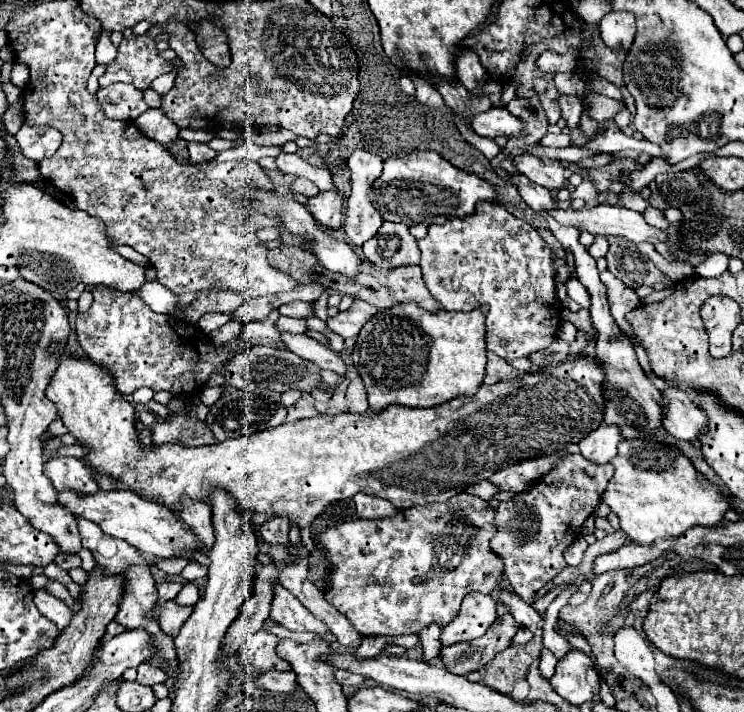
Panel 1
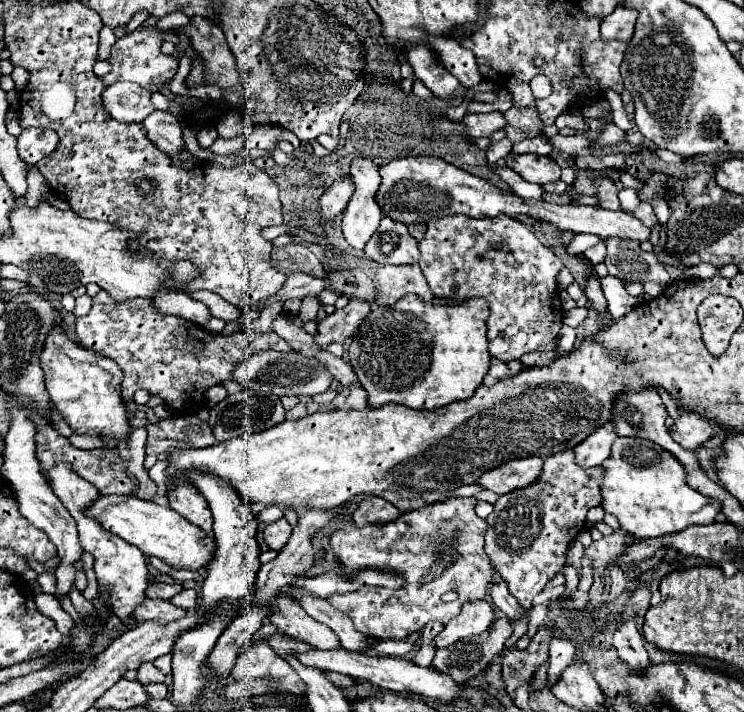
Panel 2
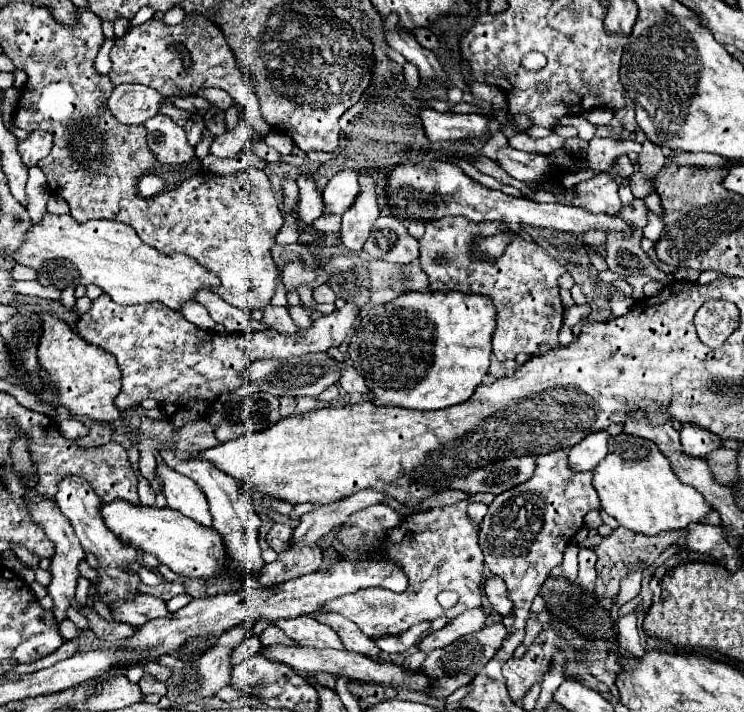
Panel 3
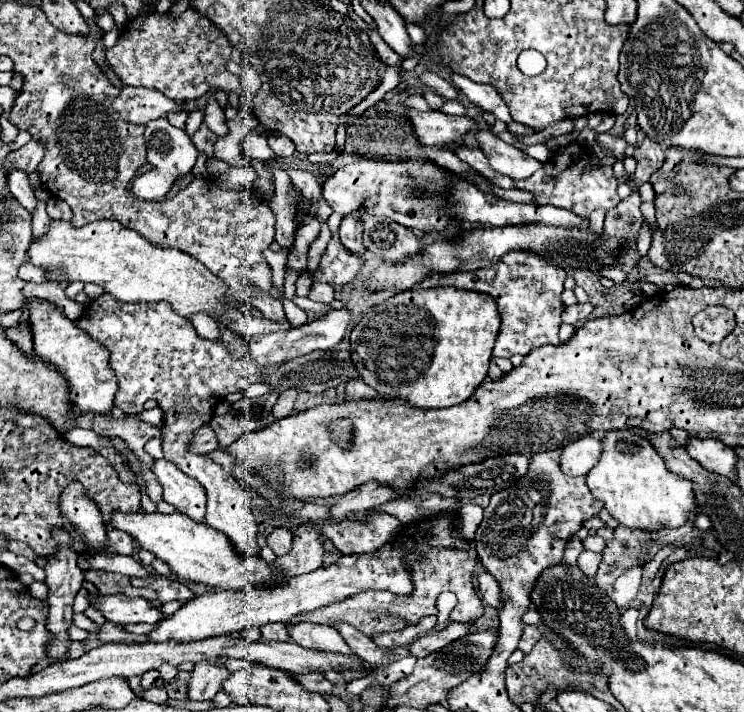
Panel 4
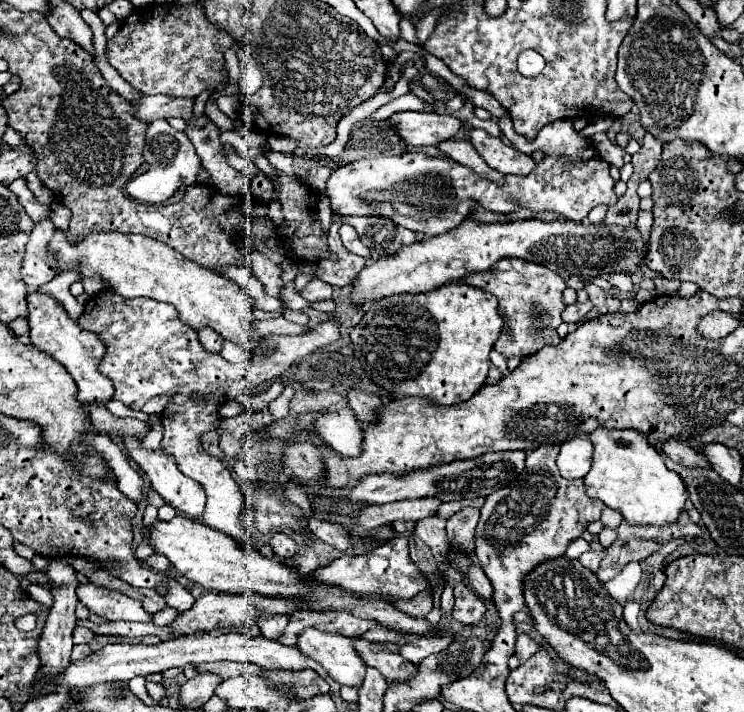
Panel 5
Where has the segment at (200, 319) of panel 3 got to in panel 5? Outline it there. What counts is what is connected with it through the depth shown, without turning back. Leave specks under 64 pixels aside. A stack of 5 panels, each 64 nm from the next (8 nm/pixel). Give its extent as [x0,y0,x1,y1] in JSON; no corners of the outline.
[198,327,224,352]

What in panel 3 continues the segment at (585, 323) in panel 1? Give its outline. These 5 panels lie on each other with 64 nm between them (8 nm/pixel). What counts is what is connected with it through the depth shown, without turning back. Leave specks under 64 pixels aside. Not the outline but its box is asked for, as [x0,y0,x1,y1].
[564,304,590,328]

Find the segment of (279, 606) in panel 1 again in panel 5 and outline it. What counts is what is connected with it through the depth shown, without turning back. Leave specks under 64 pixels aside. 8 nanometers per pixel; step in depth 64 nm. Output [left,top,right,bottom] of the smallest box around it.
[298,628,366,686]

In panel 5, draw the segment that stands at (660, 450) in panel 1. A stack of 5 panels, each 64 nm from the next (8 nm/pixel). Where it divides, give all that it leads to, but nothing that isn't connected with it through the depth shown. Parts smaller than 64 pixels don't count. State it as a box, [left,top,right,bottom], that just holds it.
[584,428,688,526]

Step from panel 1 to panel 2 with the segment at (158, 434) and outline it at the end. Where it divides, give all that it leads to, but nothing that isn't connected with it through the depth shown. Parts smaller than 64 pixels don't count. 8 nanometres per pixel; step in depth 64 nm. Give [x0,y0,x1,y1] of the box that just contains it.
[146,416,216,470]

